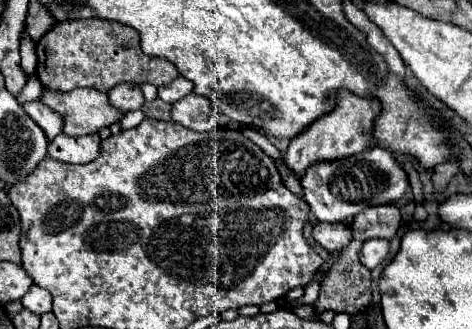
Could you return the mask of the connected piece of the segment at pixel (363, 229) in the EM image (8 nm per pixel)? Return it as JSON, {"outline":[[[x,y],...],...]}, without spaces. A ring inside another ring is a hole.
{"outline":[[[386,204],[386,206],[374,206],[360,212],[352,220],[350,228],[354,230],[354,236],[358,232],[362,240],[368,240],[368,238],[390,240],[398,232],[400,222],[402,222],[400,210],[394,204]]]}

